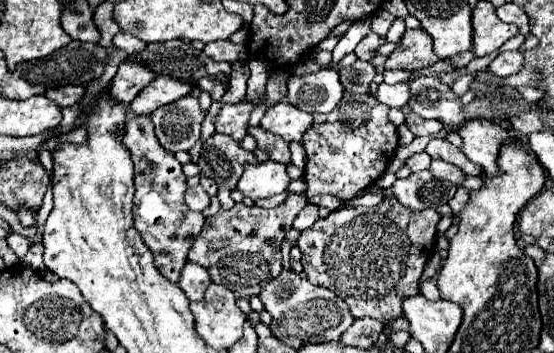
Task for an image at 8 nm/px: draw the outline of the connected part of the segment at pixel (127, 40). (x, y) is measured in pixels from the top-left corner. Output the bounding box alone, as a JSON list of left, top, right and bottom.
[113,33,147,53]

